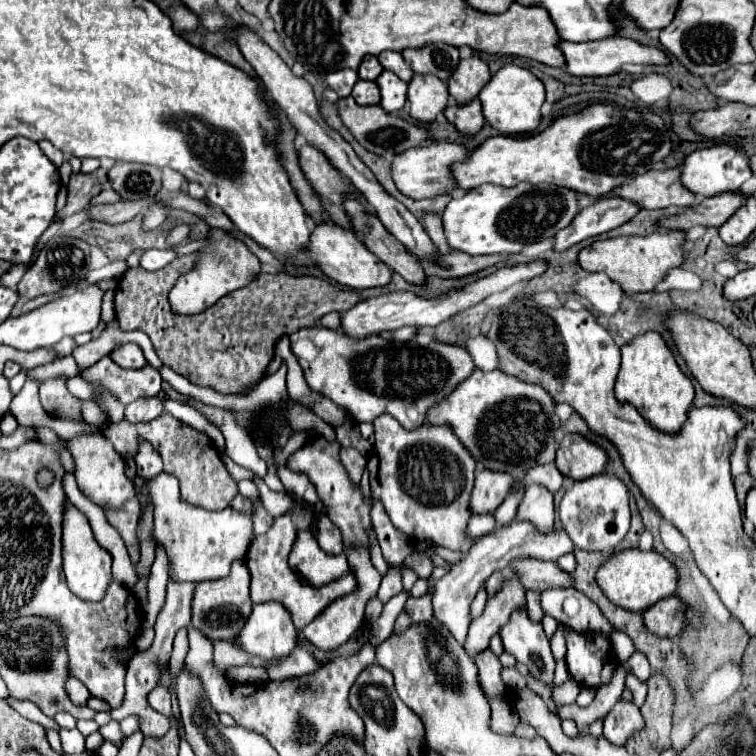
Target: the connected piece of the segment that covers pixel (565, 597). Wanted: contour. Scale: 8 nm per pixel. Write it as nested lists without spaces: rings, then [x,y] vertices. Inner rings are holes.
[[[552,588],[542,592],[542,608],[548,616],[578,632],[600,632],[610,636],[612,624],[604,618],[600,608],[574,588]]]

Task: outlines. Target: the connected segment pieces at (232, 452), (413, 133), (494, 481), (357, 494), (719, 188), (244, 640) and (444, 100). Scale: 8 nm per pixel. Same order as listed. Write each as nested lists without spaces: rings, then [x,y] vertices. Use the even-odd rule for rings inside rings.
[[[165,381],[162,382],[161,388],[171,400],[188,401],[200,414],[208,418],[210,422],[216,424],[216,428],[222,432],[225,438],[226,454],[236,464],[240,464],[244,468],[250,468],[252,472],[260,474],[262,478],[266,476],[266,472],[268,472],[266,462],[260,456],[256,456],[256,448],[252,446],[250,434],[244,432],[238,426],[238,422],[236,422],[236,418],[234,418],[232,412],[222,410],[222,408],[200,404],[200,402],[195,401],[193,398],[177,392]]]
[[[348,96],[348,98],[340,98],[336,102],[336,106],[338,106],[338,116],[344,122],[344,126],[352,132],[356,142],[360,146],[364,146],[372,154],[378,154],[378,156],[384,156],[384,158],[392,158],[392,156],[402,154],[404,150],[408,150],[412,146],[422,144],[428,138],[426,130],[404,122],[398,114],[384,112],[378,104],[376,106],[360,106],[360,104],[354,102],[352,96]]]
[[[480,470],[476,474],[476,484],[470,498],[472,514],[492,514],[510,492],[512,478],[502,472]]]
[[[308,444],[304,448],[300,448],[298,452],[294,452],[288,460],[288,468],[294,472],[302,472],[310,478],[310,482],[316,486],[318,496],[326,508],[328,518],[342,530],[344,536],[344,546],[368,546],[368,536],[366,530],[372,528],[370,522],[370,504],[366,500],[362,500],[362,492],[360,488],[354,488],[344,466],[340,464],[338,458],[340,448],[310,448]]]
[[[718,144],[718,146],[696,150],[690,156],[686,156],[684,166],[680,166],[680,182],[684,184],[684,188],[690,190],[692,194],[700,194],[706,198],[722,194],[722,192],[738,190],[750,176],[752,172],[748,166],[748,158],[728,144]]]
[[[280,602],[254,604],[244,630],[234,638],[234,642],[248,654],[262,660],[284,658],[296,648],[298,630],[292,624],[290,614]]]
[[[416,74],[408,84],[410,116],[418,122],[432,124],[436,116],[448,106],[448,88],[440,78],[426,74]]]

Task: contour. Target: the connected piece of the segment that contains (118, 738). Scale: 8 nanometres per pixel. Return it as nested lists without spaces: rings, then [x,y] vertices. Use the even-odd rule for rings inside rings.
[[[112,720],[112,722],[108,722],[106,726],[100,726],[100,734],[106,738],[106,740],[112,740],[114,744],[122,744],[122,740],[124,740],[124,734],[120,732],[120,726]]]

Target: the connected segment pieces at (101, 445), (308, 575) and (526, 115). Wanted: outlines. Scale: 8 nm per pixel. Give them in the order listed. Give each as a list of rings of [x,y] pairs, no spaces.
[[[102,434],[74,438],[68,442],[68,450],[72,452],[76,462],[78,488],[98,506],[102,508],[122,506],[126,500],[134,498],[134,484],[124,474],[124,458],[114,450],[112,442],[106,440]]]
[[[310,532],[300,534],[295,540],[288,562],[292,570],[312,586],[322,586],[350,572],[346,556],[326,554]]]
[[[506,64],[480,92],[482,114],[486,122],[504,134],[532,134],[540,124],[540,108],[544,104],[544,84],[528,70]]]

